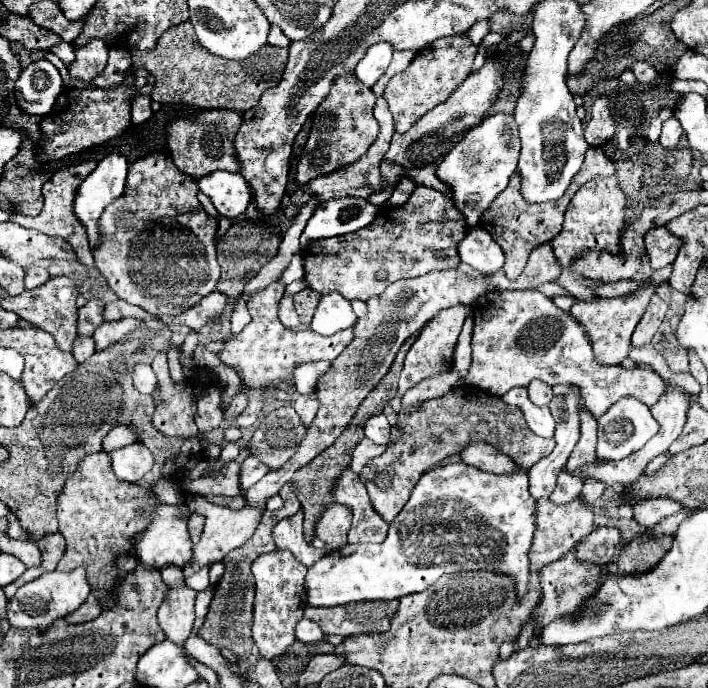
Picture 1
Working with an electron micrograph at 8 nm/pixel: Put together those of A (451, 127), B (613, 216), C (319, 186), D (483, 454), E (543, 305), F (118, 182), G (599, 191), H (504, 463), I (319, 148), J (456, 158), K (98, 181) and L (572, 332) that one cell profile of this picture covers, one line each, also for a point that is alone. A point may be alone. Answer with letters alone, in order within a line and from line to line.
A
B G
C
D H
E L
F K
I
J

